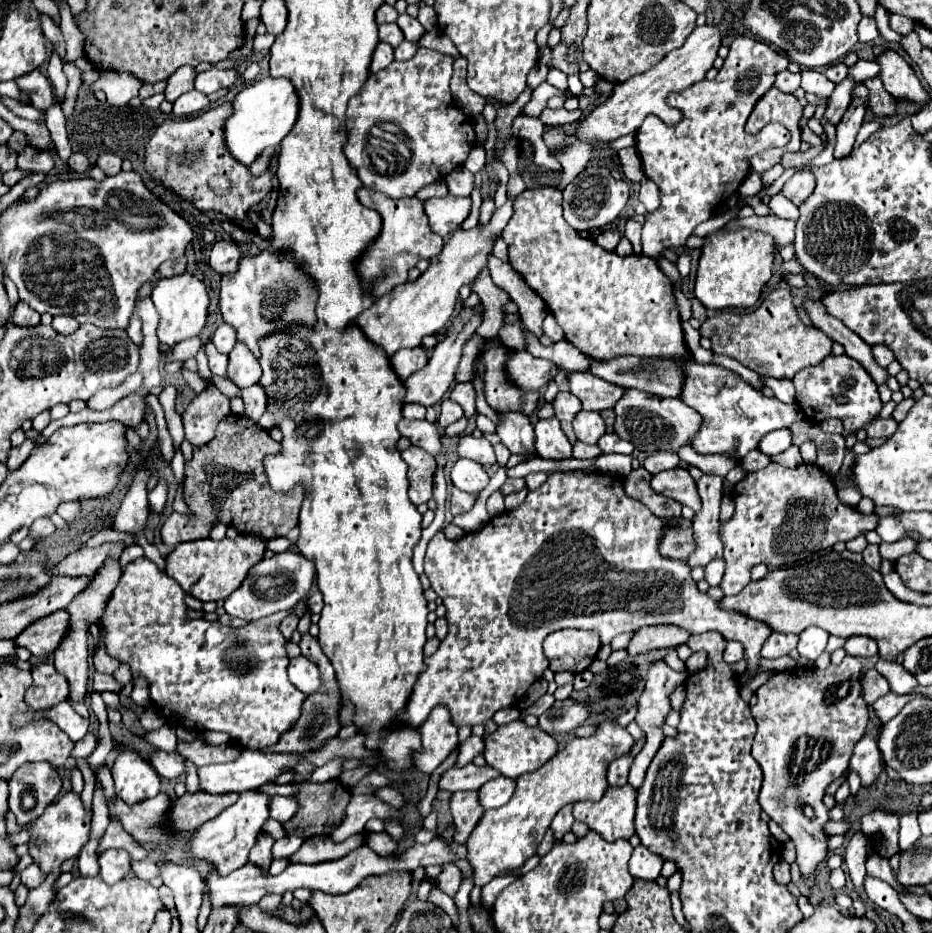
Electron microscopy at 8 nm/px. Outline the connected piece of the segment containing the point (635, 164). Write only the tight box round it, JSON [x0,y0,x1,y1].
[618,146,644,182]

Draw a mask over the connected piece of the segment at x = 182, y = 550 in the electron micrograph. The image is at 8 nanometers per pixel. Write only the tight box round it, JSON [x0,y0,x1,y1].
[166,534,266,602]

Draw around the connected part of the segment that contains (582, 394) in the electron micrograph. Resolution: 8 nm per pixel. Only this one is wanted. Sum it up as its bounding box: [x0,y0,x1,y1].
[566,372,622,410]

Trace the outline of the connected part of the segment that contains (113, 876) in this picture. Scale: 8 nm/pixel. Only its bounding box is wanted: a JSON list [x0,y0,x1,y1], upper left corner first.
[98,848,130,884]

